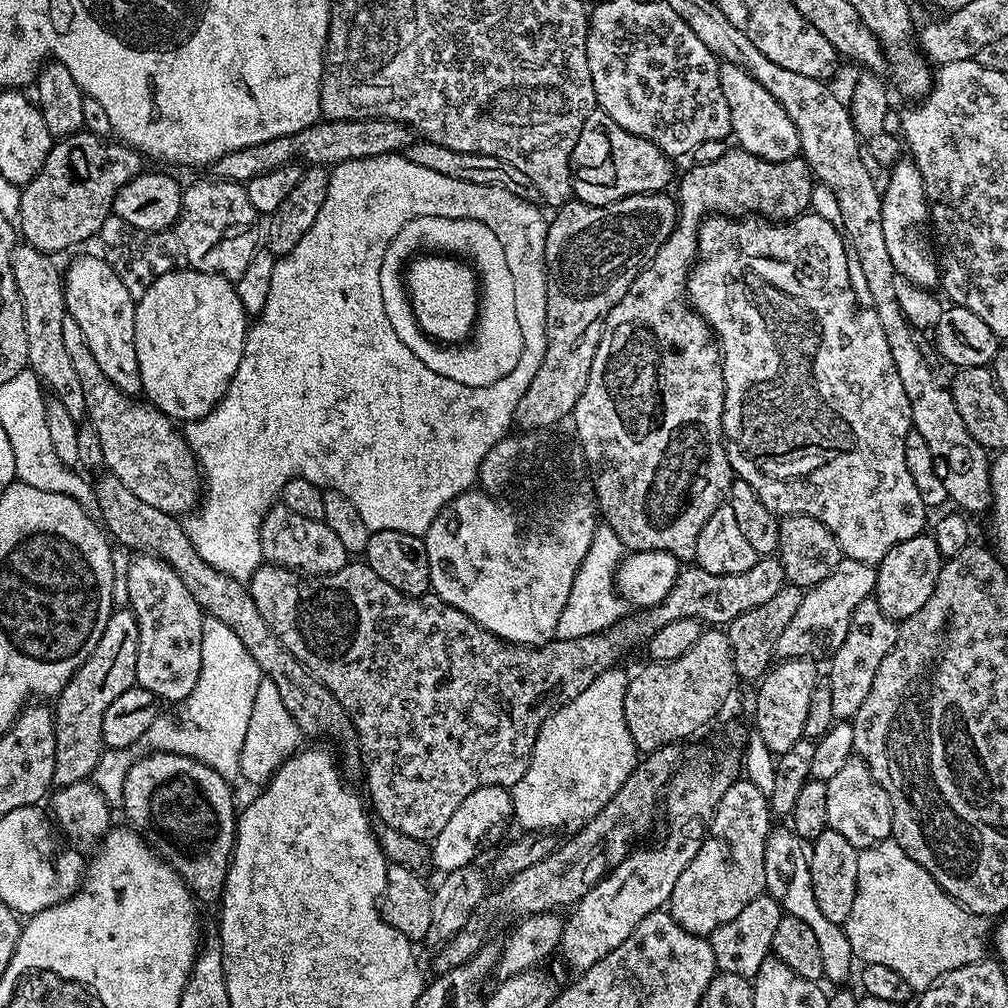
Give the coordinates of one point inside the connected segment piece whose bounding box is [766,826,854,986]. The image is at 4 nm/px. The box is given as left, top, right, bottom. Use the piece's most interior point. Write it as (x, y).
(789, 882)

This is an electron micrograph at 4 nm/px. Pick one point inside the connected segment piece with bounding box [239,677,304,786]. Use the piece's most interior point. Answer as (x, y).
(273, 736)

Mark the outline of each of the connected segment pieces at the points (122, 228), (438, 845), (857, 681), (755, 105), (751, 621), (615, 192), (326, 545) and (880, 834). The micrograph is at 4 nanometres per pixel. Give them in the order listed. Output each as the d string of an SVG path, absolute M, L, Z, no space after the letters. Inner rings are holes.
M110 215L106 222L102 222L102 230L98 234L100 240L99 251L108 265L122 278L122 286L130 290L132 299L137 301L146 294L146 290L162 274L177 271L182 260L180 242L171 231L151 232L142 230L138 226L130 226L130 222L122 222L122 218ZM177 263L177 264L176 264Z
M500 786L479 787L454 810L453 817L432 841L431 865L437 867L441 873L446 873L473 863L484 850L503 841L502 836L513 818L513 800L509 789Z
M875 598L858 602L854 618L850 618L850 630L846 630L846 642L842 642L842 646L838 646L838 650L832 653L832 673L826 676L837 722L851 721L858 714L862 702L866 702L866 694L870 694L870 686L874 686L874 674L878 674L882 658L890 654L899 633L897 621L884 613Z
M720 64L720 81L722 94L726 94L726 106L730 106L730 122L735 143L758 158L766 158L770 162L786 162L800 156L800 139L790 114L782 108L782 102L762 86L742 66Z
M789 582L785 583L774 598L769 598L762 605L754 606L753 609L738 614L727 625L726 631L732 647L734 670L741 681L759 681L764 673L772 667L778 638L782 638L782 630L786 630L786 626L790 626L790 621L794 619L794 613L798 610L798 606L802 606L804 594L805 589L798 588Z
M596 107L582 122L582 134L572 151L572 191L583 204L606 206L627 196L663 192L672 180L673 157L666 155L654 142L630 134Z
M277 502L268 509L260 527L260 541L267 563L309 576L329 576L350 563L350 553L334 535L334 530L330 530L330 526L326 526L323 520L294 514L294 510L290 510L283 502Z
M855 754L848 759L846 766L842 766L842 770L838 770L838 774L834 774L834 778L826 782L826 818L828 827L842 834L842 838L857 850L869 848L892 836L890 798L874 774L870 774L870 766Z

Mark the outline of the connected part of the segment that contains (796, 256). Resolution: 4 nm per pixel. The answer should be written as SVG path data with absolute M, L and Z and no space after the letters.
M713 214L704 217L704 221L700 224L700 233L698 234L698 263L693 267L688 277L688 303L692 305L695 311L704 317L720 345L720 354L724 362L724 409L722 410L722 426L724 427L724 445L728 451L730 458L730 466L733 473L739 479L750 482L758 489L759 492L768 492L768 501L766 506L775 509L778 504L788 504L787 511L791 515L808 515L810 518L817 519L830 530L834 538L837 539L843 555L849 560L857 560L858 562L866 562L867 564L876 566L882 558L886 558L886 554L890 550L894 550L894 546L898 546L898 542L906 542L906 538L914 538L921 535L925 531L924 523L930 516L929 509L924 507L922 497L918 495L918 489L914 487L914 478L910 478L910 470L906 470L906 446L904 439L908 432L913 431L912 415L910 414L910 398L906 398L906 390L902 387L902 381L898 378L898 370L894 366L894 358L890 354L890 345L886 342L886 334L882 330L882 326L878 323L878 314L871 306L865 306L858 302L858 298L854 294L854 290L850 286L850 274L848 273L848 257L849 249L846 247L845 237L842 235L841 229L837 225L826 222L826 218L815 214L805 214L796 217L795 220L786 220L783 222L773 222L765 220L755 214L745 215L743 218L729 218L723 214Z

